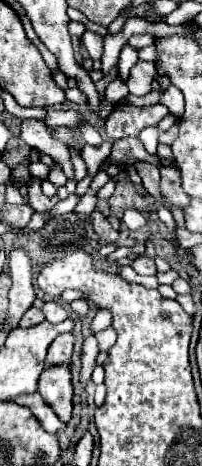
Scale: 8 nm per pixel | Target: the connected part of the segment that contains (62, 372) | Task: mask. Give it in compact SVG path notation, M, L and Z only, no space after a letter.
M69 364L45 368L39 380L39 394L61 418L61 422L69 422L73 410L73 384Z

